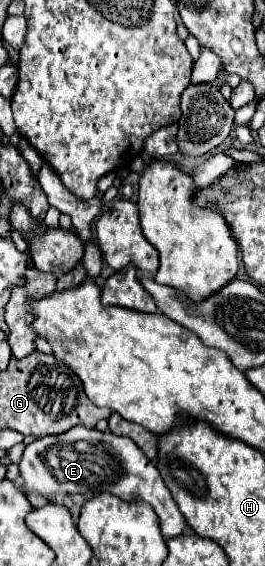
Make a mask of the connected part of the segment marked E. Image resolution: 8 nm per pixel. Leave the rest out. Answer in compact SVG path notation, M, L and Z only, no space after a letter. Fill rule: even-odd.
M74 426L64 434L52 434L30 442L20 460L20 476L24 490L40 496L68 496L68 494L100 494L110 492L124 502L146 502L160 518L164 540L184 532L186 520L170 496L158 468L144 458L134 440L114 436L112 432L90 430Z

